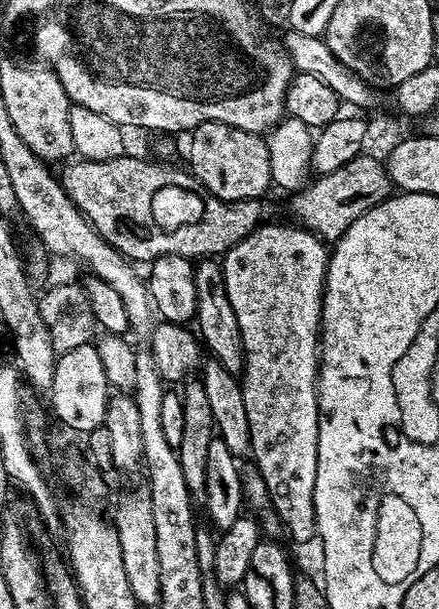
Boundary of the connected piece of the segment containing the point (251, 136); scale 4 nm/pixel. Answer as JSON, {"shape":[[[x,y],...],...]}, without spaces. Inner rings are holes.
{"shape":[[[208,121],[199,123],[199,127],[191,131],[189,139],[191,172],[200,185],[211,191],[211,195],[224,201],[252,201],[266,196],[265,188],[270,188],[271,178],[269,152],[262,134]]]}

